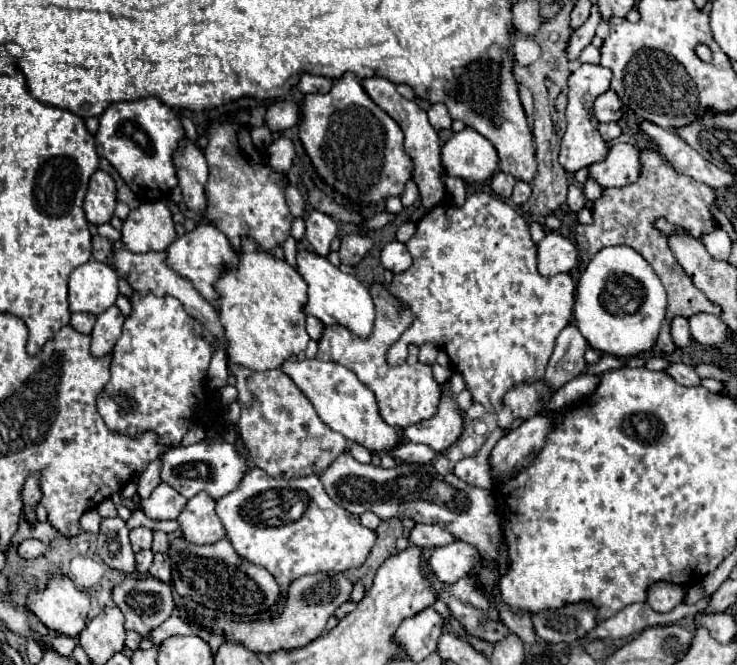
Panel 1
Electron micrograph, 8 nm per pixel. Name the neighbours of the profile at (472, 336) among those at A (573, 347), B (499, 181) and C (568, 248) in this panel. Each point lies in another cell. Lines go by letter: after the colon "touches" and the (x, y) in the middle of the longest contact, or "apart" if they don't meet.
A: touches (554, 347)
B: touches (495, 195)
C: touches (538, 269)

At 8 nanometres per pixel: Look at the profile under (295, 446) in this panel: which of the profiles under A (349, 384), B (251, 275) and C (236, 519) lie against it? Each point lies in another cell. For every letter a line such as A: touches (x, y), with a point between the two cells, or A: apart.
A: touches (312, 404)
B: touches (250, 368)
C: touches (283, 478)

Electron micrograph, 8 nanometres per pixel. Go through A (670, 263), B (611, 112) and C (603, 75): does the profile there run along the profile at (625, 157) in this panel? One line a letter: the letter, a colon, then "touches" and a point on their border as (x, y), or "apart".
A: touches (635, 180)
B: apart
C: touches (601, 160)

